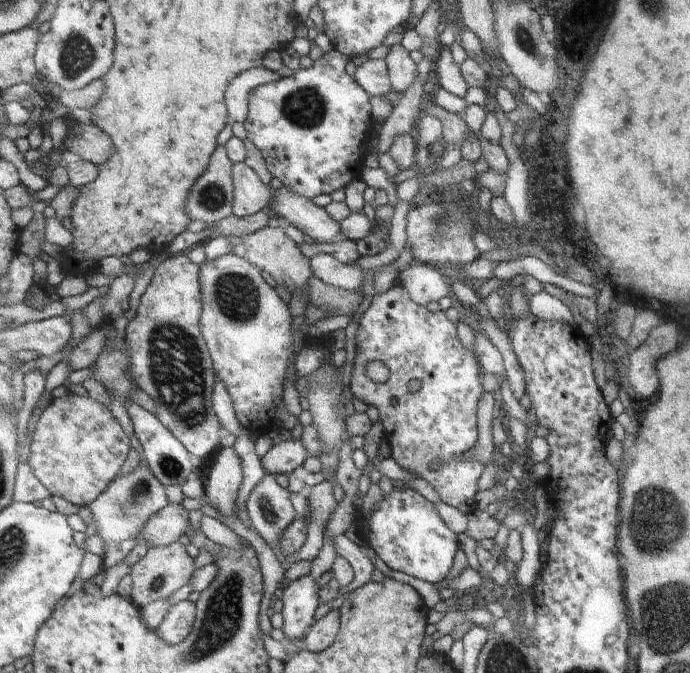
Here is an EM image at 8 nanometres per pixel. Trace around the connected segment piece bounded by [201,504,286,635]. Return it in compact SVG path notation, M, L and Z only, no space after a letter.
M208 504L202 508L202 513L210 517L220 520L223 524L228 526L237 535L248 542L254 550L258 552L260 563L263 564L264 584L266 584L266 592L264 592L264 600L262 600L262 612L260 612L260 628L264 635L271 635L273 631L273 624L271 618L267 615L267 611L274 602L274 592L281 588L282 580L286 578L286 570L280 564L280 558L276 556L274 547L269 545L269 542L257 531L250 530L246 527L238 517L230 518L224 516L216 508Z

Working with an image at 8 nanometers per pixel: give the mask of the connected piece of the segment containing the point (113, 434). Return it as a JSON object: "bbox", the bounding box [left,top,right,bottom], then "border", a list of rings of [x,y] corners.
{"bbox":[30,392,133,507],"border":[[[72,392],[54,400],[53,405],[44,412],[36,430],[36,438],[30,447],[30,464],[36,476],[54,496],[61,496],[79,507],[88,507],[99,500],[121,476],[133,449],[131,436],[110,407],[91,397],[80,397]]]}

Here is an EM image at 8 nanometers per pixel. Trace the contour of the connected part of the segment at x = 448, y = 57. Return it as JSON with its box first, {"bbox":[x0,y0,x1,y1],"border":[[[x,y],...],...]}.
{"bbox":[434,47,469,98],"border":[[[445,47],[442,55],[435,62],[434,68],[438,73],[441,88],[462,98],[468,96],[469,82],[466,80],[459,62],[452,56],[452,50]]]}

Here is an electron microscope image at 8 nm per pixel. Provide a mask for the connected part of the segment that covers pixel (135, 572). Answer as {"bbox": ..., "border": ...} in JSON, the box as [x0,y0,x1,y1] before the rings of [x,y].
{"bbox":[131,541,196,609],"border":[[[179,541],[165,547],[150,549],[132,570],[131,575],[135,582],[133,600],[143,609],[156,601],[170,599],[181,588],[192,582],[196,572],[196,560],[190,556],[186,546]]]}

